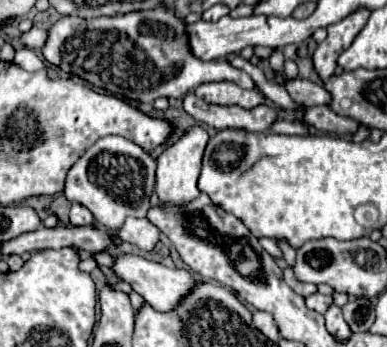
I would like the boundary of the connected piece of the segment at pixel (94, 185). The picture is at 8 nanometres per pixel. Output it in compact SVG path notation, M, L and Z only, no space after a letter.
M124 137L98 139L68 171L64 195L68 201L76 201L90 209L96 223L106 229L118 231L126 217L146 217L150 209L150 195L156 181L156 161L150 153L142 151L136 143Z

